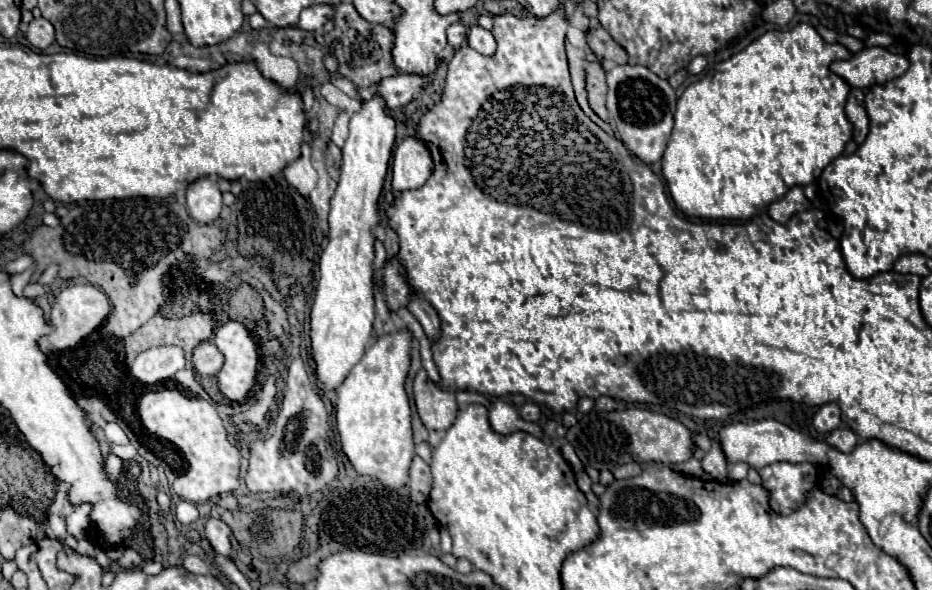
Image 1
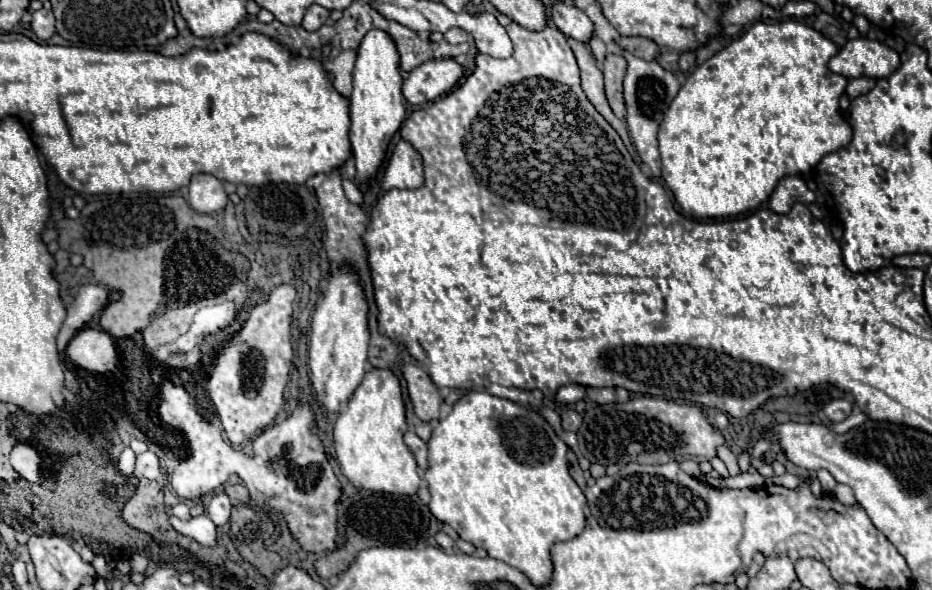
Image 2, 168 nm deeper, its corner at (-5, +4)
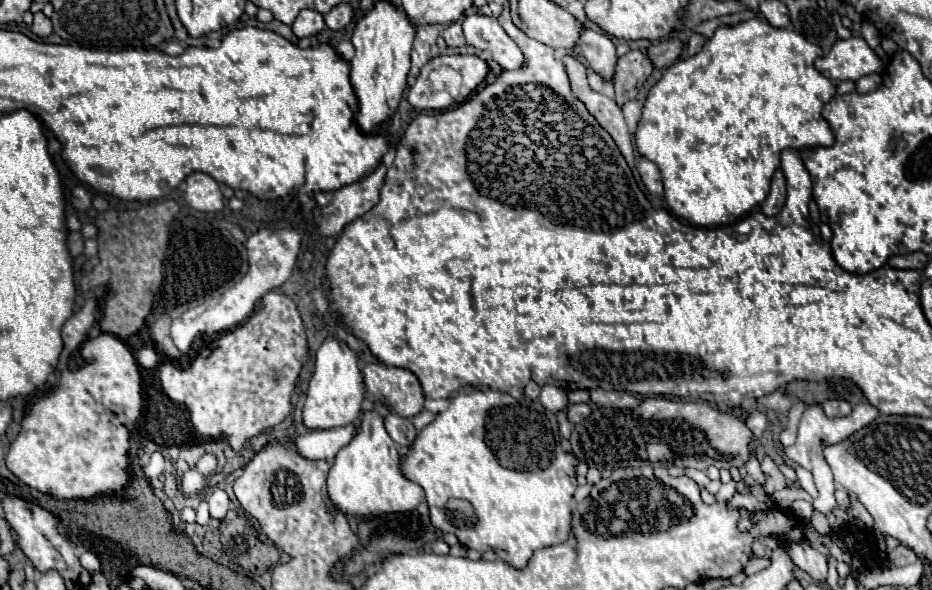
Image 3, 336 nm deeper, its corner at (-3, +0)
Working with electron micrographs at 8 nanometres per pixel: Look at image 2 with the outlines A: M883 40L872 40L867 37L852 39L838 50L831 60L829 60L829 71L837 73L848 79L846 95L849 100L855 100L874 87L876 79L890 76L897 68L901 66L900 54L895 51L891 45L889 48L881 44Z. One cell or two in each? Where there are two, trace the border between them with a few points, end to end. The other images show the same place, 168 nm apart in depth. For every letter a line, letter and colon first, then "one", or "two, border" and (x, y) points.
A: two, border (875, 79), (861, 76), (848, 80)

